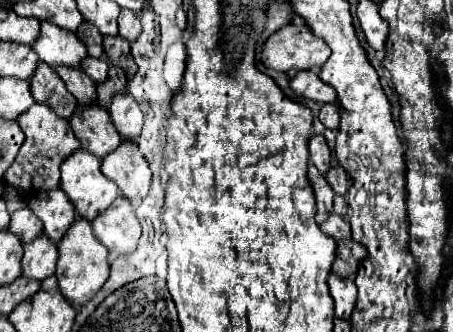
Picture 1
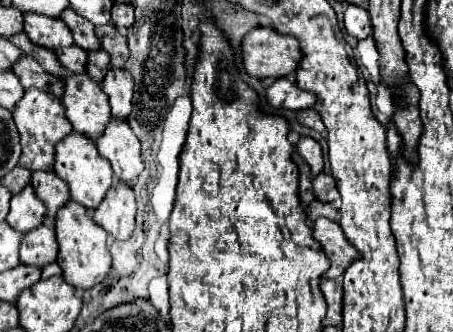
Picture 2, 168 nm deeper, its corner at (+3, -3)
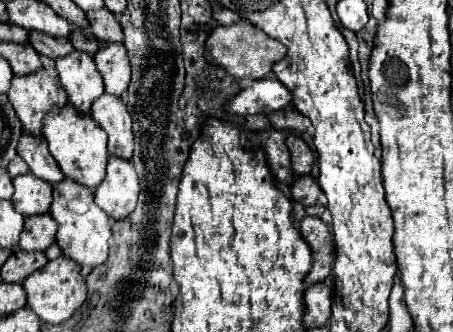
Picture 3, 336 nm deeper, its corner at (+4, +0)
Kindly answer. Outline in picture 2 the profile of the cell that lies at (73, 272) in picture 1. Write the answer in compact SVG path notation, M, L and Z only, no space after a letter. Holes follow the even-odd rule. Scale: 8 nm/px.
M68 202L58 210L56 216L56 242L60 246L58 266L62 268L64 280L76 290L90 290L100 284L110 272L110 252L108 252L108 234L90 218L90 212L78 202Z

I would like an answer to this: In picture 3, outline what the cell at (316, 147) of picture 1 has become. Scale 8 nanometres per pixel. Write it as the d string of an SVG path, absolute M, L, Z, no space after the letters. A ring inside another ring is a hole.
M293 133L287 135L285 143L287 143L289 153L291 153L291 171L295 175L307 175L313 167L313 161L315 161L315 157L313 157L311 149L307 147L307 143L301 137L293 135Z

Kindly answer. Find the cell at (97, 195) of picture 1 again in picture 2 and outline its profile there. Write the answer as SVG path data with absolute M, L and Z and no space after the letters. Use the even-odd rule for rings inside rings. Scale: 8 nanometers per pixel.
M72 132L62 142L56 144L54 172L58 174L58 178L62 178L70 186L70 198L74 202L86 206L88 210L98 208L100 202L102 202L102 198L106 196L106 192L112 186L112 170L110 170L110 164L98 154L96 144L92 140L80 136L76 132Z

